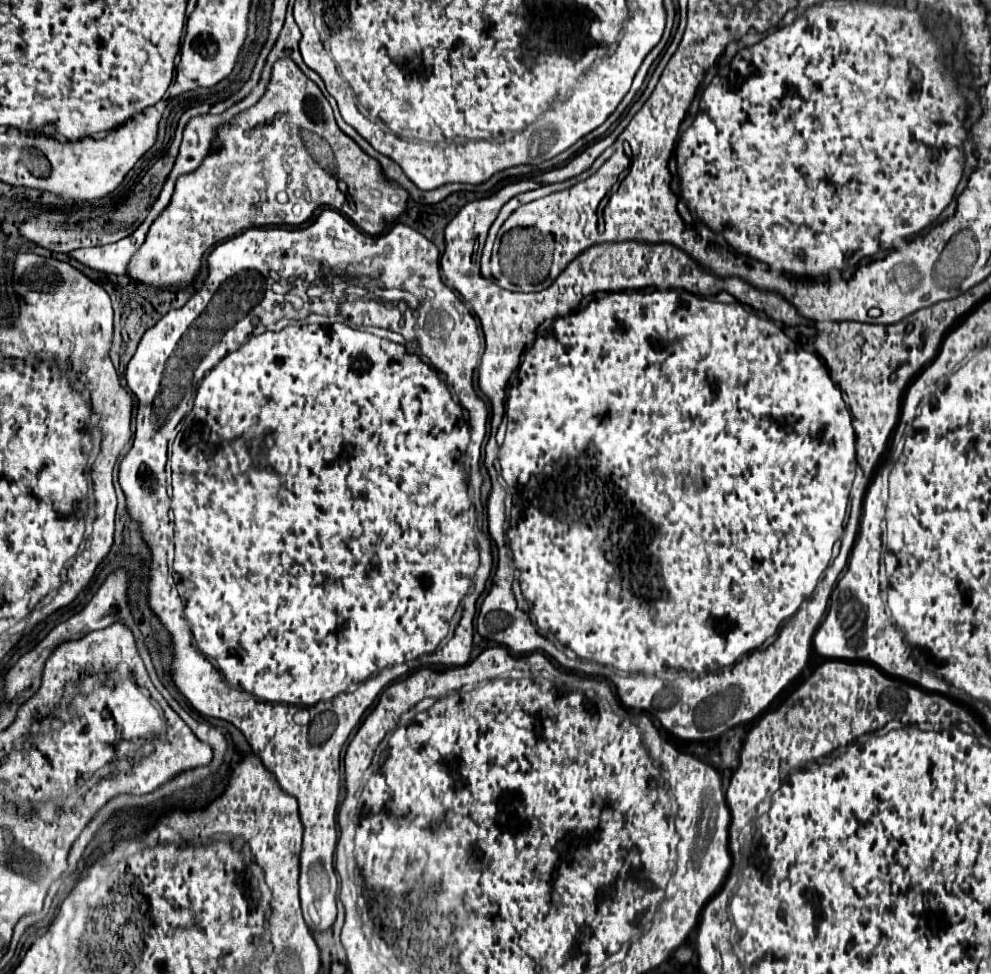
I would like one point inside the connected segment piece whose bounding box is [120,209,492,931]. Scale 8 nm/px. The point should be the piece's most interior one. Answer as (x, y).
(281, 589)

